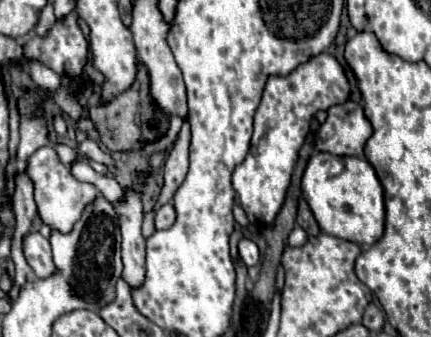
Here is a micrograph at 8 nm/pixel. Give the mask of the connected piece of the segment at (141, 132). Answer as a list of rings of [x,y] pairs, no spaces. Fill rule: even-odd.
[[[144,66],[138,68],[138,76],[132,88],[114,96],[112,102],[106,102],[100,106],[96,106],[96,102],[98,102],[98,96],[94,96],[92,92],[88,98],[88,110],[90,110],[90,116],[96,114],[94,122],[98,124],[100,140],[108,146],[110,152],[142,152],[142,146],[146,142],[154,142],[156,138],[168,132],[170,118],[166,112],[162,112],[162,108],[158,108],[158,104],[154,104],[150,96],[150,76]]]

